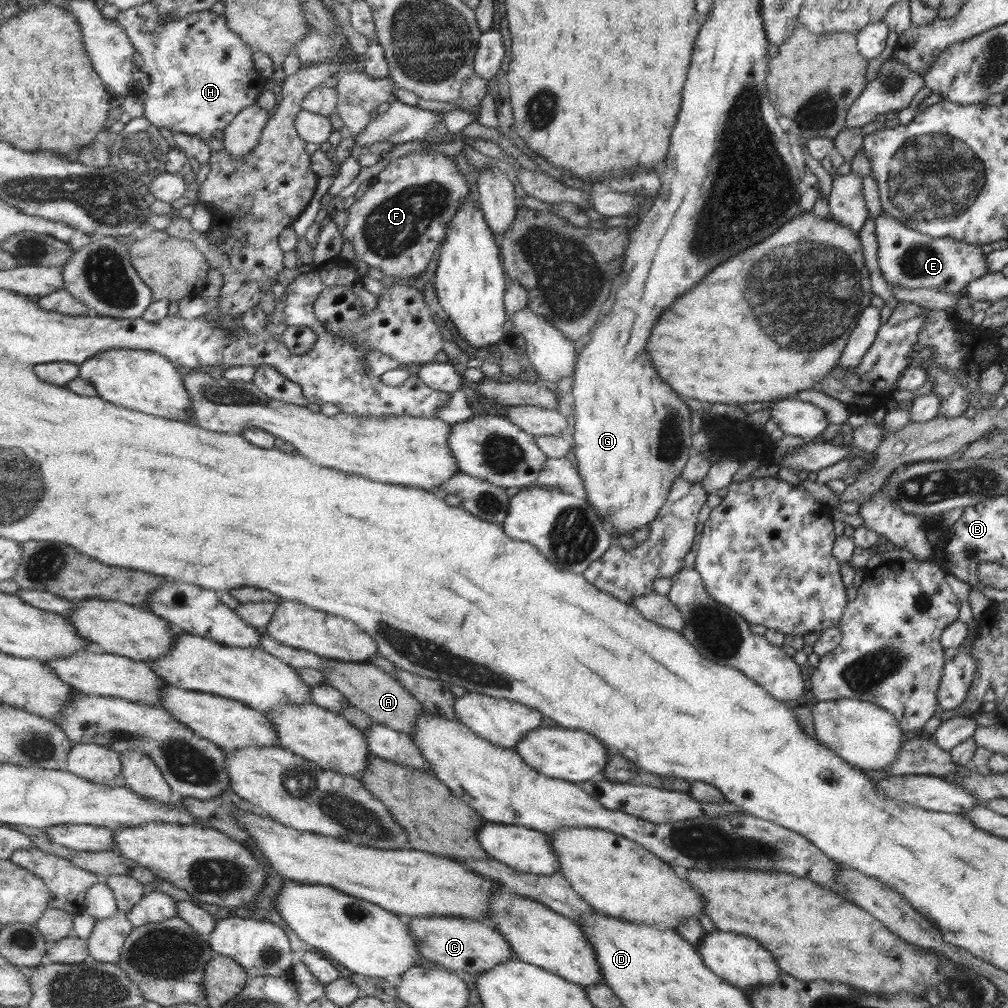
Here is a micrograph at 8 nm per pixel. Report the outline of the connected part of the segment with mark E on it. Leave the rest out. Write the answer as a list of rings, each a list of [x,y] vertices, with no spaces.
[[[883,209],[874,218],[873,230],[877,242],[877,264],[888,287],[929,288],[955,294],[989,271],[979,245],[951,237],[927,236],[892,219]]]

